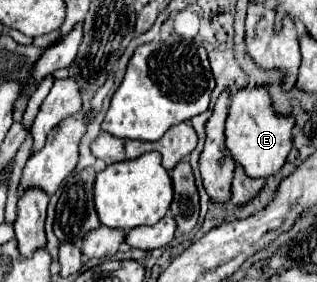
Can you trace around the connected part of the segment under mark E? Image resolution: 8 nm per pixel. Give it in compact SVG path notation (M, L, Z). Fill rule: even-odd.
M243 87L231 97L225 125L227 149L231 151L235 163L239 163L247 171L247 175L269 177L283 167L291 151L293 125L295 119L291 115L279 115L273 109L269 91L265 87Z

